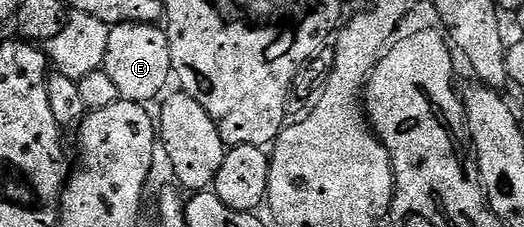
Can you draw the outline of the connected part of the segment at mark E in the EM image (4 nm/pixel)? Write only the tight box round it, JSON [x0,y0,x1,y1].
[104,22,173,104]

